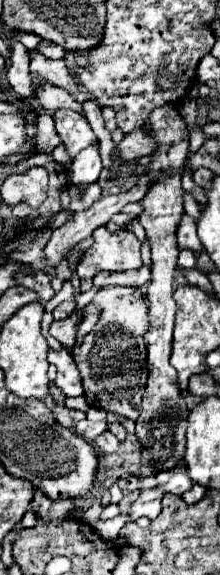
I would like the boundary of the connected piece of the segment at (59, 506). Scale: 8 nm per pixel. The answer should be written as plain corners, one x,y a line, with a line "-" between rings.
40,490
34,492
32,498
32,510
42,518
42,520
54,520
54,518
66,518
74,510
74,500
50,500
46,494

